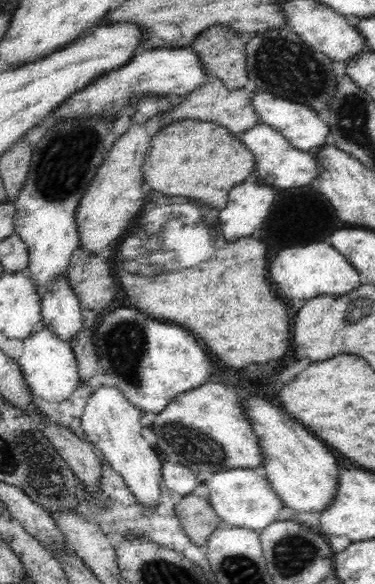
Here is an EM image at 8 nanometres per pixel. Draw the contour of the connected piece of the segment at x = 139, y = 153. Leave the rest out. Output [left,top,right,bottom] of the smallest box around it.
[76,119,161,255]

